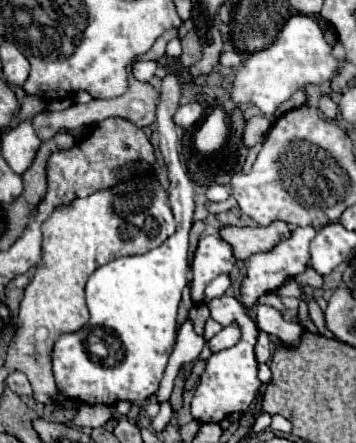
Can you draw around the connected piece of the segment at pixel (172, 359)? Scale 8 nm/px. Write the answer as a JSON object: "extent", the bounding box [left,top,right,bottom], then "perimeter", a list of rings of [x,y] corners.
{"extent":[157,318,205,402],"perimeter":[[[187,318],[187,320],[177,328],[175,346],[173,346],[173,352],[171,352],[171,356],[169,356],[169,364],[167,364],[167,368],[165,368],[161,386],[159,386],[159,390],[157,390],[157,400],[159,400],[159,402],[169,400],[171,390],[173,390],[173,382],[175,382],[179,370],[181,370],[183,366],[187,366],[189,362],[197,360],[197,356],[199,356],[203,344],[205,344],[205,338],[195,334],[193,322]]]}

